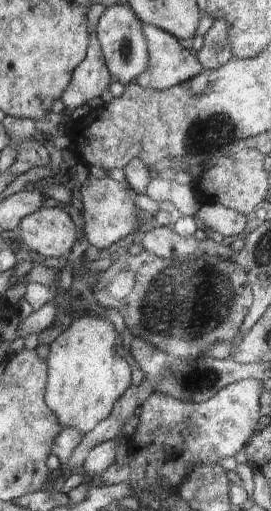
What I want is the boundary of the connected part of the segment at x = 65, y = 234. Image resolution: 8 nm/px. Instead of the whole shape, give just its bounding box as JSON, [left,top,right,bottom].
[16,206,76,257]

